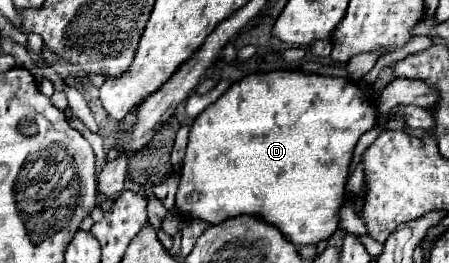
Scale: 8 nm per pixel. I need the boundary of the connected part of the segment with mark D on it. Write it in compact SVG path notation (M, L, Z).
M272 70L262 74L248 74L240 82L234 82L214 104L210 104L192 124L190 136L188 136L188 148L184 156L184 164L180 170L180 186L176 194L176 206L184 216L200 218L208 224L218 224L226 218L240 216L240 214L252 214L262 216L262 220L270 220L278 230L282 230L296 246L304 244L318 244L324 238L330 238L338 228L338 210L344 202L344 186L348 178L348 166L352 160L352 152L356 142L364 132L368 132L376 124L376 112L374 106L368 104L362 96L362 90L356 82L348 78L336 78L336 76L322 76L322 74L306 74L296 70Z

